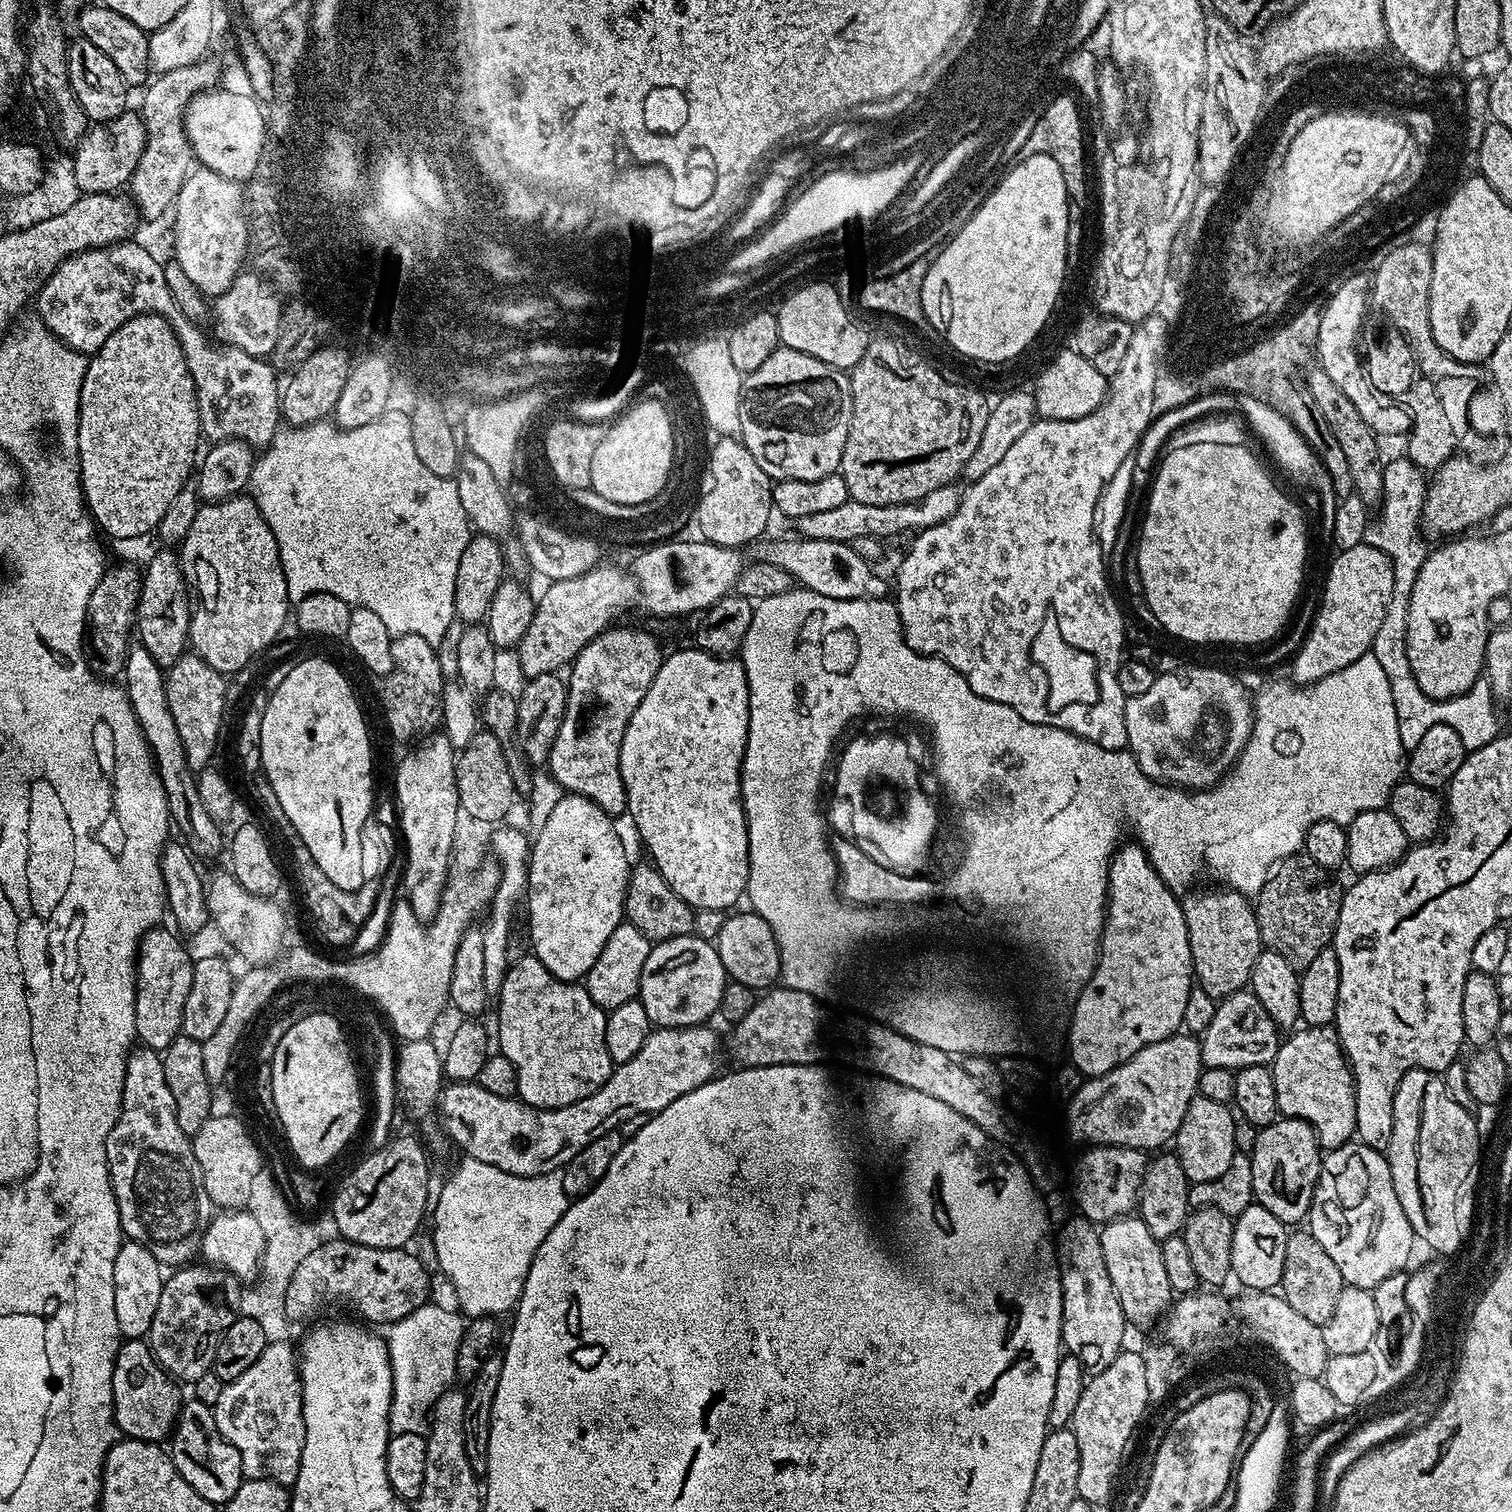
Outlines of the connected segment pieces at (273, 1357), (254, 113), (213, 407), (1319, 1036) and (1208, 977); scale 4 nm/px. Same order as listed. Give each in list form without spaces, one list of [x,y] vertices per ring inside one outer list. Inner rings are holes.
[[[273,1339],[246,1374],[238,1374],[221,1388],[212,1413],[222,1438],[238,1450],[245,1477],[291,1486],[296,1481],[304,1445],[298,1356],[293,1345],[291,1348],[284,1340]]]
[[[208,89],[199,92],[188,103],[184,113],[184,129],[192,143],[193,157],[205,168],[216,172],[236,183],[246,180],[236,172],[236,168],[248,168],[244,160],[256,156],[256,152],[266,152],[268,129],[262,113],[261,103],[244,92]]]
[[[177,320],[173,327],[176,330],[176,336],[179,338],[179,342],[186,348],[186,355],[188,357],[188,373],[192,376],[192,380],[195,382],[196,388],[196,400],[199,402],[199,414],[200,414],[200,426],[201,433],[208,439],[210,437],[211,441],[219,442],[228,439],[245,440],[254,448],[264,448],[271,445],[273,438],[280,429],[280,423],[282,420],[282,392],[280,389],[280,381],[278,382],[277,373],[271,363],[264,359],[263,357],[256,357],[244,352],[237,346],[231,344],[221,344],[218,343],[211,335],[209,336],[203,331],[204,328],[199,324],[195,323],[192,330],[186,328],[186,324],[182,320]]]
[[[1304,1026],[1293,1031],[1289,1036],[1292,1037],[1288,1041],[1285,1039],[1279,1045],[1276,1059],[1270,1065],[1274,1078],[1274,1090],[1278,1094],[1279,1115],[1308,1123],[1320,1139],[1321,1149],[1341,1148],[1356,1136],[1356,1083],[1352,1077],[1348,1058],[1344,1055],[1344,1048],[1340,1044],[1340,1038],[1336,1035],[1335,1027]]]
[[[1220,890],[1220,891],[1224,891],[1224,892],[1196,892],[1196,891],[1193,891],[1191,894],[1188,894],[1188,895],[1193,894],[1193,896],[1188,896],[1186,898],[1183,897],[1183,900],[1182,900],[1182,903],[1183,903],[1183,906],[1184,906],[1184,917],[1186,918],[1186,930],[1188,931],[1188,937],[1190,938],[1190,954],[1192,955],[1192,970],[1193,970],[1193,973],[1194,973],[1195,983],[1202,990],[1206,990],[1206,994],[1210,994],[1210,998],[1214,998],[1218,1002],[1221,1001],[1221,1000],[1227,999],[1227,997],[1230,996],[1230,995],[1234,995],[1235,992],[1242,991],[1242,990],[1247,989],[1249,987],[1249,984],[1250,984],[1250,981],[1251,981],[1251,978],[1252,978],[1252,971],[1255,970],[1256,963],[1258,962],[1258,958],[1260,957],[1260,954],[1261,954],[1261,951],[1262,951],[1262,945],[1261,945],[1261,942],[1260,942],[1260,931],[1258,930],[1258,922],[1256,921],[1256,909],[1250,903],[1249,897],[1244,896],[1243,894],[1241,894],[1241,892],[1233,892],[1231,890]]]

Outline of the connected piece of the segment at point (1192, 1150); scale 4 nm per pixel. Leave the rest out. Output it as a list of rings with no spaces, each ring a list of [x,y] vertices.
[[[1196,1095],[1186,1110],[1186,1118],[1182,1118],[1182,1126],[1174,1137],[1174,1154],[1180,1160],[1186,1178],[1192,1184],[1214,1182],[1214,1178],[1222,1178],[1230,1166],[1230,1158],[1234,1158],[1236,1150],[1236,1126],[1238,1120],[1233,1109],[1222,1102],[1213,1102],[1210,1098]]]

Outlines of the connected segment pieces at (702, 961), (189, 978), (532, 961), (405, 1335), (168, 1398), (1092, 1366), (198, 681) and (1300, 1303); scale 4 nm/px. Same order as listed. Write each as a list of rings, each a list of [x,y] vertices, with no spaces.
[[[695,934],[674,937],[653,943],[646,958],[646,966],[642,966],[642,982],[638,998],[642,1006],[646,1006],[646,1014],[652,1019],[656,1028],[695,1028],[707,1025],[711,1021],[708,1019],[719,1013],[725,983],[726,973],[722,966],[722,958],[717,954],[713,941],[703,940]]]
[[[164,926],[151,928],[141,938],[136,957],[136,1040],[143,1047],[153,1048],[158,1053],[163,1053],[170,1042],[181,1035],[183,1010],[188,998],[193,995],[192,983],[198,980],[193,968],[194,956],[184,949],[183,942],[179,940],[181,937],[172,932],[167,932]]]
[[[527,954],[521,960],[513,959],[508,965],[501,990],[500,1048],[499,1055],[510,1058],[516,1071],[516,1090],[519,1099],[535,1108],[561,1108],[570,1106],[590,1094],[594,1094],[610,1078],[614,1067],[606,1050],[605,1009],[599,1008],[590,998],[583,983],[559,980],[535,954]]]
[[[423,1304],[414,1314],[402,1318],[387,1329],[388,1361],[392,1364],[392,1408],[429,1411],[437,1399],[457,1379],[456,1351],[465,1330],[459,1311],[451,1312],[440,1304]]]
[[[124,1340],[116,1355],[112,1379],[112,1415],[116,1417],[117,1429],[125,1437],[134,1440],[167,1441],[176,1427],[176,1416],[180,1413],[182,1403],[182,1395],[176,1387],[177,1381],[157,1364],[155,1354],[144,1340]]]
[[[1075,1218],[1068,1220],[1060,1228],[1060,1233],[1054,1236],[1054,1252],[1058,1257],[1060,1270],[1060,1289],[1064,1295],[1062,1302],[1062,1326],[1060,1327],[1060,1338],[1067,1355],[1073,1356],[1084,1368],[1085,1373],[1095,1374],[1106,1370],[1110,1362],[1125,1347],[1124,1328],[1126,1321],[1124,1311],[1116,1297],[1114,1286],[1110,1282],[1110,1270],[1106,1270],[1106,1258],[1102,1254],[1102,1242],[1097,1225],[1091,1220]]]
[[[195,654],[180,656],[178,662],[174,662],[166,672],[166,700],[178,726],[186,758],[196,774],[213,763],[216,735],[224,724],[224,699],[228,696],[228,684],[224,680],[227,680],[225,673],[214,670],[214,666]]]
[[[1293,1231],[1286,1242],[1286,1266],[1282,1270],[1279,1291],[1284,1300],[1302,1318],[1310,1322],[1323,1326],[1334,1314],[1334,1306],[1338,1303],[1338,1294],[1346,1287],[1342,1274],[1338,1266],[1334,1266],[1330,1254],[1318,1246],[1318,1242],[1313,1238],[1311,1231]]]

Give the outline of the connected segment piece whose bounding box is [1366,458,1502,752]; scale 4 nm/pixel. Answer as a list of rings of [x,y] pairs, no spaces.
[[[1403,458],[1398,461],[1390,462],[1389,464],[1385,464],[1384,466],[1384,494],[1382,503],[1379,505],[1378,511],[1380,511],[1380,521],[1375,521],[1374,526],[1369,527],[1367,530],[1366,540],[1367,543],[1373,544],[1378,550],[1382,550],[1387,554],[1388,557],[1392,560],[1392,565],[1394,566],[1394,594],[1392,601],[1390,602],[1390,606],[1386,610],[1386,618],[1382,622],[1382,627],[1378,629],[1378,634],[1374,638],[1374,642],[1372,643],[1372,650],[1370,655],[1374,658],[1378,658],[1378,663],[1382,665],[1382,670],[1386,670],[1386,678],[1390,682],[1390,694],[1394,698],[1394,710],[1398,714],[1398,734],[1400,735],[1400,741],[1402,742],[1402,746],[1405,750],[1416,750],[1419,748],[1419,743],[1422,739],[1422,736],[1426,734],[1426,730],[1430,729],[1430,726],[1437,726],[1437,724],[1442,723],[1443,726],[1453,727],[1454,730],[1458,732],[1458,738],[1462,740],[1462,746],[1468,752],[1473,752],[1474,750],[1478,750],[1482,746],[1486,746],[1493,740],[1494,737],[1501,735],[1502,728],[1500,728],[1500,716],[1496,713],[1496,708],[1498,708],[1498,701],[1495,697],[1492,696],[1491,686],[1488,684],[1486,679],[1481,678],[1477,680],[1476,685],[1473,686],[1468,692],[1462,693],[1461,696],[1455,696],[1454,698],[1450,698],[1449,700],[1431,700],[1427,694],[1420,689],[1418,686],[1418,682],[1414,678],[1414,674],[1410,670],[1410,662],[1408,661],[1408,645],[1406,643],[1406,637],[1408,634],[1408,600],[1411,598],[1412,587],[1414,586],[1414,582],[1418,578],[1418,572],[1421,566],[1424,564],[1426,559],[1426,549],[1424,550],[1424,540],[1420,537],[1420,532],[1422,533],[1422,517],[1424,515],[1424,494],[1426,491],[1426,476],[1424,480],[1425,473],[1422,469],[1417,466],[1417,464],[1413,464],[1411,460],[1407,458]]]

